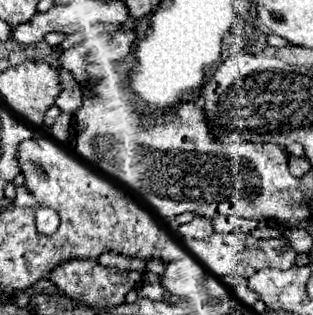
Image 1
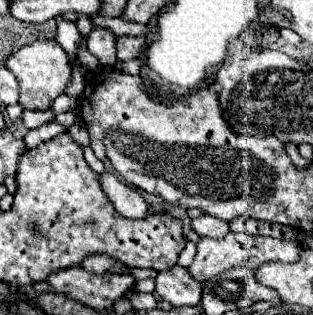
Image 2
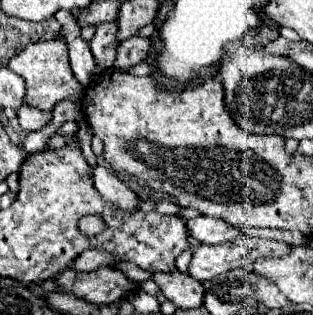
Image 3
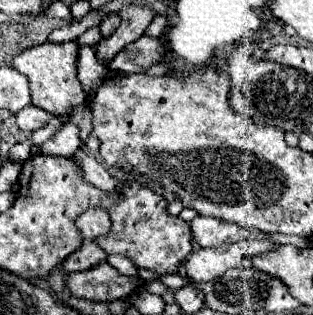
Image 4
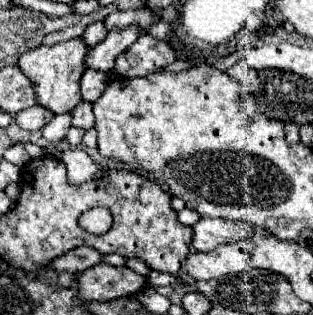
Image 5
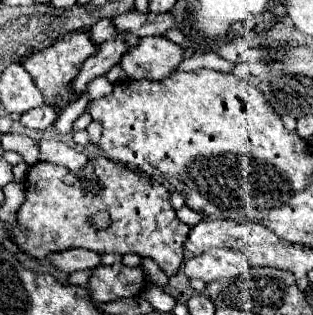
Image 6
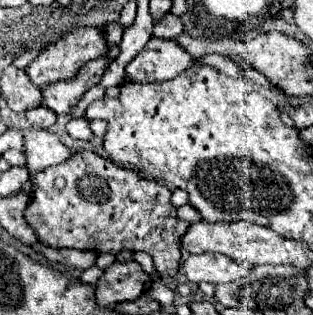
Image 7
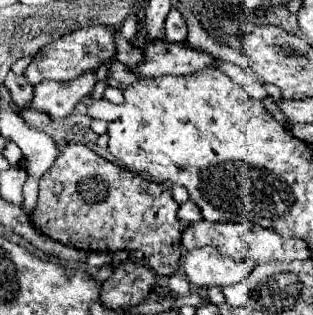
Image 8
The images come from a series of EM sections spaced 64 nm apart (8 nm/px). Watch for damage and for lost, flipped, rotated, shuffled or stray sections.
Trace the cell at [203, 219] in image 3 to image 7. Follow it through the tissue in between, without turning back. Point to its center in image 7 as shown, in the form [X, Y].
[243, 240]

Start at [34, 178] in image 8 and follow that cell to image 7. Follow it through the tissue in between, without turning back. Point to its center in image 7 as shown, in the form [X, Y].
[42, 150]

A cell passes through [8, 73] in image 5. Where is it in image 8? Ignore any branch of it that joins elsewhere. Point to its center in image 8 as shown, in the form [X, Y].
[22, 92]

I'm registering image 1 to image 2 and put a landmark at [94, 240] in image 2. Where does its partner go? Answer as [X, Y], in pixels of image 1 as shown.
[107, 231]

